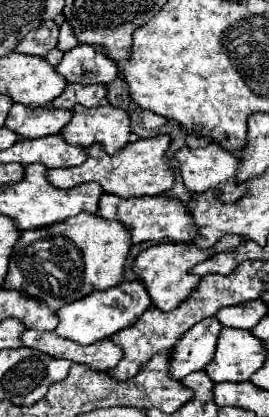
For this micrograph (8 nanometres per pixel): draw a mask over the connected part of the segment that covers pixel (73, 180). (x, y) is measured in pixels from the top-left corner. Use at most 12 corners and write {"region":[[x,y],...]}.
{"region":[[170,137],[132,141],[106,155],[98,143],[80,167],[48,169],[50,185],[96,181],[124,199],[174,185]]}

